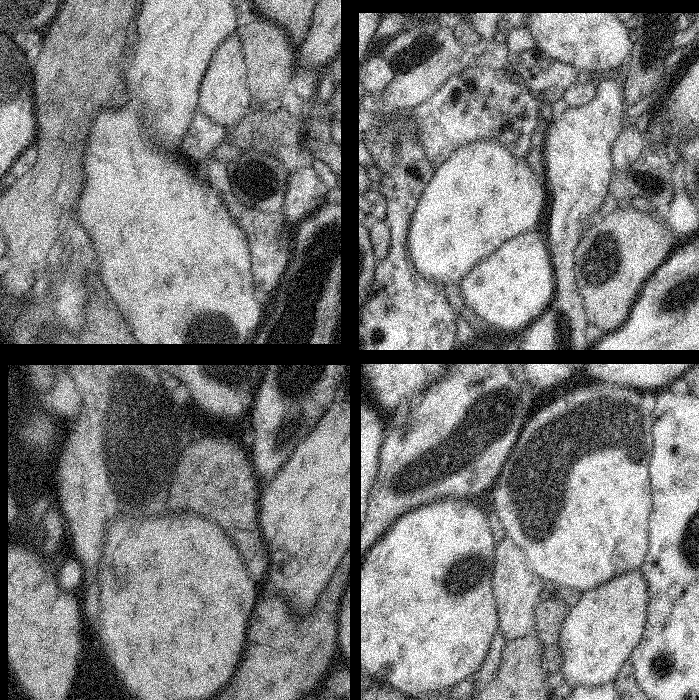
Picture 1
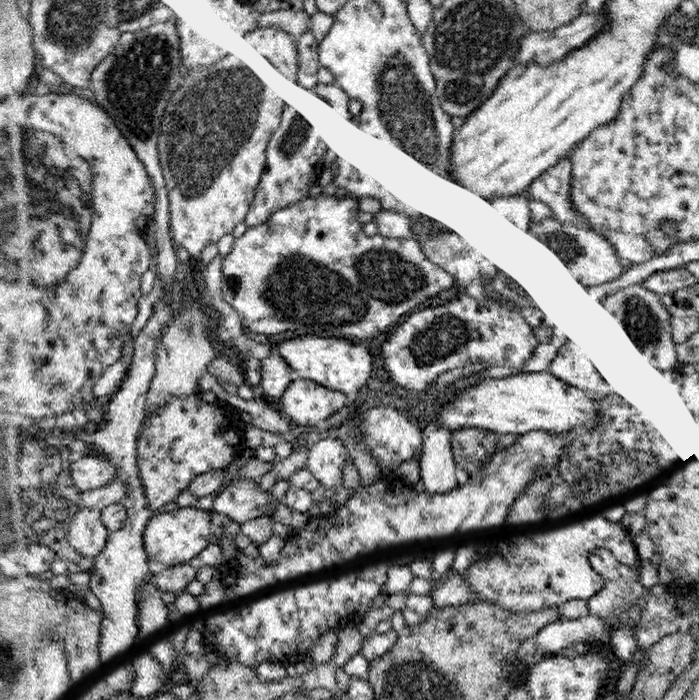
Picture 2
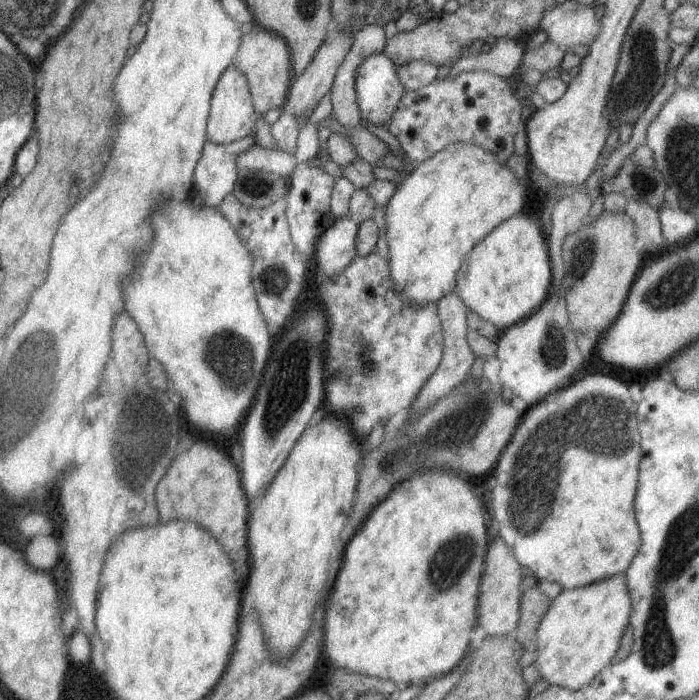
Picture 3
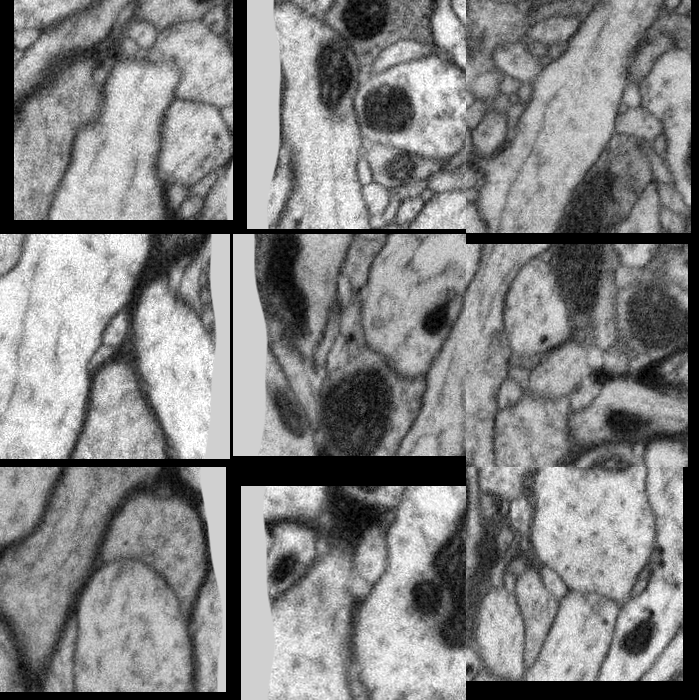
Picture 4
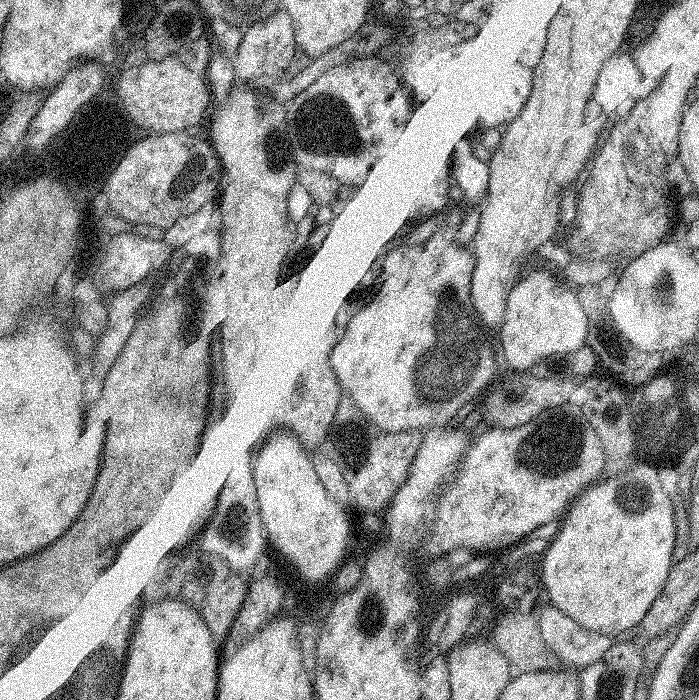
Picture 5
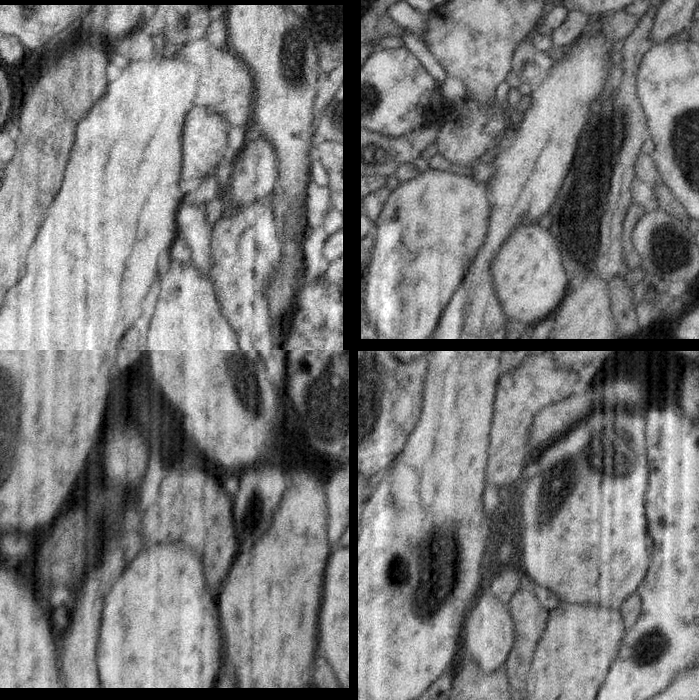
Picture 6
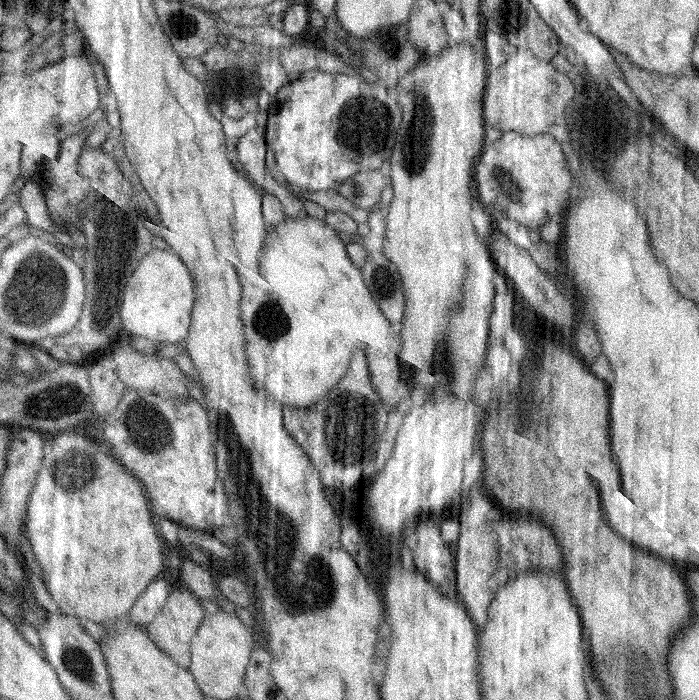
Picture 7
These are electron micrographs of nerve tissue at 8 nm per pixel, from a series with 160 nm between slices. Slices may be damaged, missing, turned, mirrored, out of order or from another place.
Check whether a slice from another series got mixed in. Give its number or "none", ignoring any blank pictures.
2

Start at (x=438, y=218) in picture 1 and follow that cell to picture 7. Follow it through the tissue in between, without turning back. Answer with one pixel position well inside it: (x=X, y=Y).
(x=299, y=322)

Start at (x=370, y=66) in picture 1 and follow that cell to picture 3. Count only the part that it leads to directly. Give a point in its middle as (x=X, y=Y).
(x=379, y=88)

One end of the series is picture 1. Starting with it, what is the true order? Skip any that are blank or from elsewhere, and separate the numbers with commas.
1, 3, 6, 4, 7, 5

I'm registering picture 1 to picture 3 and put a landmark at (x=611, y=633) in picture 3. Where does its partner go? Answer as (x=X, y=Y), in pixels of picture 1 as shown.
(x=622, y=646)

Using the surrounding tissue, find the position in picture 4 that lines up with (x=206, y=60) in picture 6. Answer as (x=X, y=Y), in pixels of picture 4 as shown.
(x=206, y=42)

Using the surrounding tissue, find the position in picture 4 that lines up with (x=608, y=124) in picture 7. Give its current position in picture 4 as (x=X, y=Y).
(x=97, y=100)

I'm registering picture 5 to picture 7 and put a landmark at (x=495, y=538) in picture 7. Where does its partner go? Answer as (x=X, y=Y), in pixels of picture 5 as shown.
(x=211, y=548)

